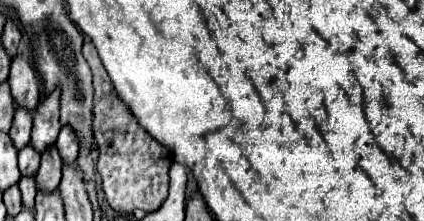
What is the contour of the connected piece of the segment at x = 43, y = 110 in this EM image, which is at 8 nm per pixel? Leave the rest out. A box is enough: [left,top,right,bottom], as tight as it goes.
[31,93,61,153]

